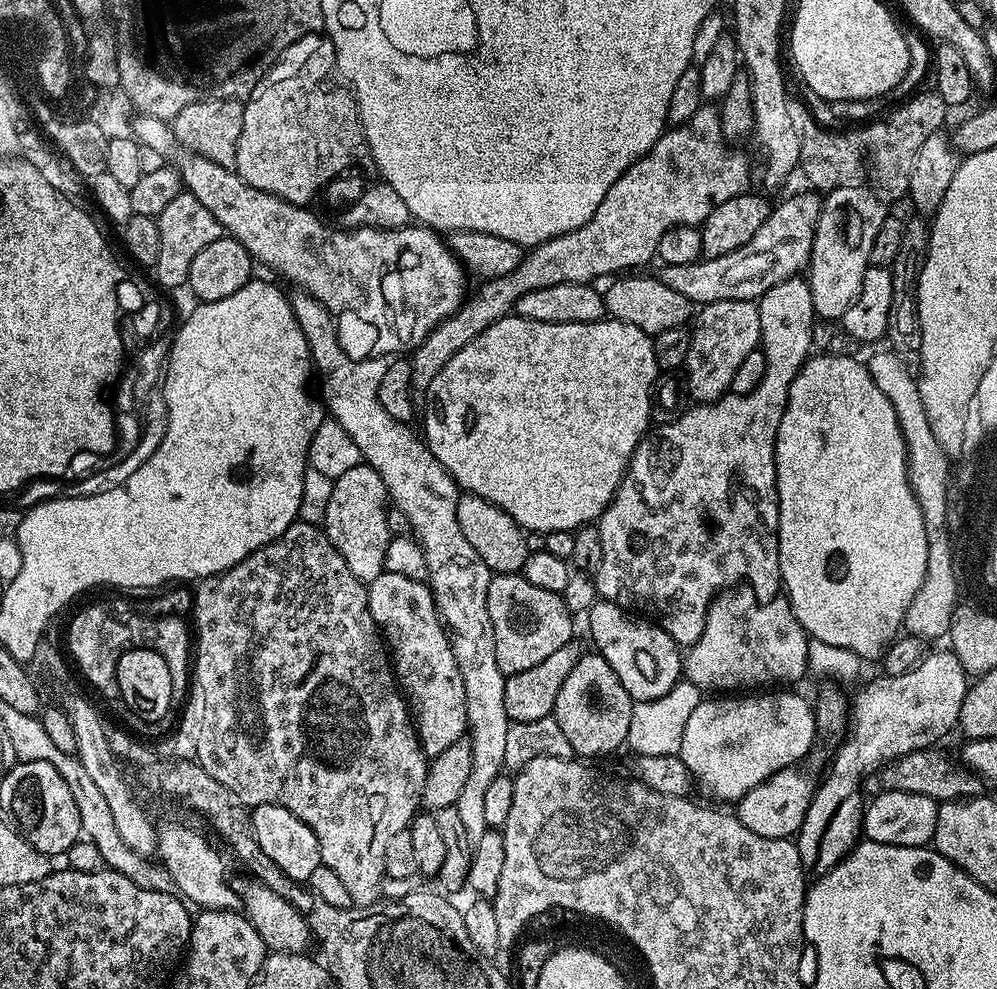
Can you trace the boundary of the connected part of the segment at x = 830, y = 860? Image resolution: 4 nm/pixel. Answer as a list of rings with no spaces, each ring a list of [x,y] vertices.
[[[944,650],[940,657],[924,658],[913,671],[901,676],[889,676],[882,679],[880,685],[872,684],[868,692],[864,692],[856,700],[856,709],[850,712],[850,728],[857,732],[836,752],[836,761],[832,764],[832,773],[825,778],[812,793],[808,802],[806,818],[799,832],[794,837],[798,854],[802,858],[802,866],[809,877],[825,876],[832,868],[837,868],[849,852],[856,847],[862,836],[864,827],[865,805],[860,804],[860,775],[871,770],[875,764],[884,764],[888,759],[899,758],[920,749],[931,749],[951,728],[957,727],[960,718],[960,707],[970,687],[969,677],[958,658],[951,651]]]

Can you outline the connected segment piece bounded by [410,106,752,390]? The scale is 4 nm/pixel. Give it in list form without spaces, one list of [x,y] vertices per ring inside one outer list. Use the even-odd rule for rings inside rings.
[[[702,106],[694,114],[694,118],[690,118],[686,122],[669,127],[658,138],[658,142],[654,142],[654,146],[647,154],[638,162],[634,162],[634,166],[630,166],[630,170],[626,170],[622,174],[622,178],[618,178],[618,182],[614,182],[614,186],[610,186],[610,190],[606,190],[606,198],[602,198],[602,206],[598,206],[598,210],[594,210],[594,214],[582,226],[578,226],[578,230],[570,230],[561,236],[550,238],[546,242],[535,245],[521,260],[519,266],[514,270],[510,270],[510,274],[502,274],[493,280],[483,281],[479,286],[481,288],[471,289],[470,295],[465,299],[453,316],[446,318],[436,327],[432,333],[410,353],[410,363],[412,366],[412,387],[416,390],[423,390],[428,387],[430,382],[434,382],[434,374],[438,374],[438,370],[442,370],[442,366],[446,366],[446,362],[450,362],[450,358],[454,354],[458,354],[458,350],[462,350],[462,346],[466,346],[466,342],[470,342],[474,338],[478,338],[478,334],[482,334],[482,330],[486,330],[494,322],[498,322],[503,316],[509,315],[516,307],[516,300],[522,298],[522,294],[526,294],[530,290],[542,290],[546,286],[558,286],[559,284],[592,284],[595,281],[595,276],[608,276],[607,278],[615,277],[617,274],[627,273],[629,270],[640,270],[643,264],[648,264],[654,260],[656,251],[658,250],[658,242],[662,242],[662,234],[666,234],[666,230],[676,228],[679,224],[690,224],[699,226],[704,223],[704,220],[710,214],[710,210],[714,210],[716,204],[726,202],[735,196],[741,196],[743,192],[749,191],[750,184],[748,179],[752,176],[752,168],[748,165],[748,156],[744,152],[739,152],[739,147],[729,146],[722,134],[722,126],[720,125],[720,114],[715,107]]]

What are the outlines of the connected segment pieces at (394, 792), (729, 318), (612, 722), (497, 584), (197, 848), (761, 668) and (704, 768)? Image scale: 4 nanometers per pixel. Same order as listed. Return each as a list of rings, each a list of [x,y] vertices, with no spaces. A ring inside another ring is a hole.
[[[297,522],[290,525],[276,540],[270,541],[266,546],[262,546],[250,553],[246,558],[242,558],[242,562],[238,562],[235,566],[228,568],[218,576],[206,576],[203,580],[199,581],[194,588],[195,616],[194,658],[200,661],[200,688],[204,688],[204,700],[208,700],[208,716],[204,716],[204,732],[200,732],[200,751],[198,751],[196,760],[206,770],[206,774],[210,774],[210,778],[218,778],[218,782],[222,782],[222,786],[226,786],[226,790],[230,790],[235,794],[249,809],[273,804],[274,806],[282,806],[286,810],[290,810],[290,814],[294,814],[294,818],[302,818],[302,822],[306,822],[306,826],[310,826],[310,830],[314,830],[314,838],[318,838],[321,864],[324,864],[330,870],[334,870],[334,874],[338,874],[340,881],[346,885],[346,890],[350,894],[353,905],[358,908],[365,908],[366,906],[377,903],[382,896],[382,893],[380,893],[380,883],[385,883],[386,880],[384,874],[386,845],[390,843],[390,838],[394,838],[394,834],[405,831],[408,825],[412,823],[413,816],[417,815],[418,809],[422,804],[423,786],[427,780],[430,760],[429,757],[424,755],[424,747],[420,745],[420,737],[416,734],[413,713],[410,711],[409,705],[406,703],[396,683],[386,641],[381,633],[380,627],[376,625],[374,618],[370,614],[368,589],[365,581],[354,578],[354,574],[351,572],[350,566],[346,566],[342,554],[338,554],[338,550],[334,550],[334,546],[328,541],[328,535],[324,533],[323,527]]]
[[[723,300],[703,305],[699,309],[690,331],[690,354],[683,371],[688,372],[688,392],[693,401],[718,400],[731,389],[734,370],[746,354],[760,348],[760,309],[750,300]],[[700,312],[700,317],[699,316]]]
[[[598,654],[591,655],[581,655],[578,666],[570,670],[566,682],[562,682],[562,690],[558,690],[552,711],[573,753],[580,758],[604,756],[615,748],[625,747],[634,703],[630,694],[626,694],[622,682],[618,682],[618,674],[610,670],[610,662]]]
[[[501,572],[493,575],[486,590],[486,610],[494,630],[498,670],[502,670],[505,677],[530,670],[530,666],[538,666],[542,658],[550,658],[554,650],[562,650],[566,642],[574,639],[574,613],[567,608],[563,595],[526,582],[522,574]]]
[[[172,824],[159,825],[158,848],[164,857],[162,863],[170,874],[175,891],[189,905],[203,910],[226,910],[234,912],[240,908],[240,899],[232,889],[230,876],[224,873],[224,860],[216,853],[216,848],[208,840],[203,840],[188,828],[175,828]]]
[[[736,586],[721,592],[708,607],[706,626],[698,642],[687,649],[682,672],[695,688],[717,688],[720,694],[792,686],[809,671],[809,641],[787,599],[761,602],[751,588]]]
[[[768,690],[763,694],[732,694],[727,698],[716,699],[720,700],[708,700],[708,698],[704,698],[701,699],[698,706],[694,706],[694,714],[690,714],[690,719],[686,722],[686,731],[682,733],[682,746],[678,754],[682,758],[686,770],[691,774],[693,781],[695,781],[699,787],[701,784],[710,795],[717,796],[720,800],[738,802],[751,788],[758,786],[763,780],[770,779],[774,773],[780,772],[784,768],[799,765],[801,763],[799,760],[811,750],[812,743],[815,742],[816,736],[818,737],[816,714],[813,705],[809,703],[809,701],[807,704],[802,697],[795,696],[792,690]]]

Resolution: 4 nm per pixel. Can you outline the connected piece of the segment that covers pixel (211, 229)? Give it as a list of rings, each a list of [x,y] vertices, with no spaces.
[[[187,190],[180,193],[169,202],[166,210],[156,221],[158,234],[162,238],[162,246],[158,249],[158,262],[154,269],[156,280],[164,288],[183,289],[188,282],[190,266],[194,262],[195,256],[199,254],[210,242],[218,242],[221,236],[225,235],[224,227],[194,198],[194,194]]]

